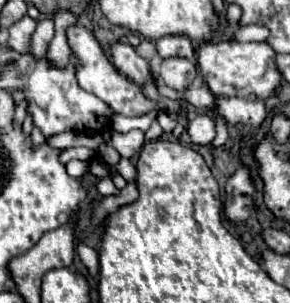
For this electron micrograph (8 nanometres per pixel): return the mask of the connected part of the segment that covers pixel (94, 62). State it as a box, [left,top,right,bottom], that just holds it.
[67,27,155,117]

